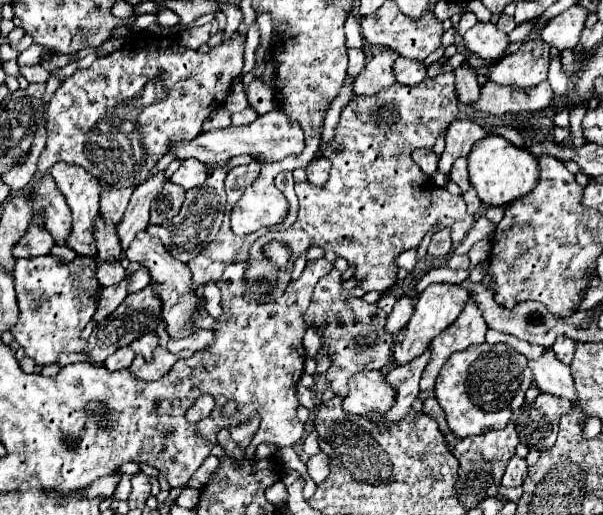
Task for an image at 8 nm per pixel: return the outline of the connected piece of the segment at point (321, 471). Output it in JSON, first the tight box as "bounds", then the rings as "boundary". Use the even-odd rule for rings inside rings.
{"bounds":[306,451,330,483],"boundary":[[[322,451],[310,457],[306,467],[308,467],[308,475],[314,479],[314,483],[322,483],[328,477],[328,473],[330,473],[330,465],[328,463],[330,463],[330,455],[326,455]]]}

